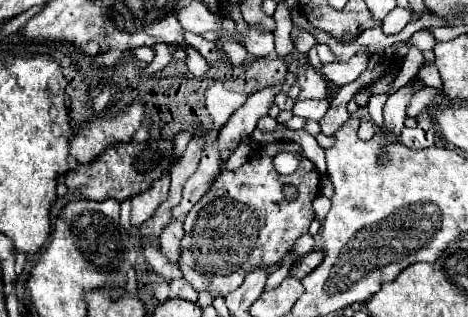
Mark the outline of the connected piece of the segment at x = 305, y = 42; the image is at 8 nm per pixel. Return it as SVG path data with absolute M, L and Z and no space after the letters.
M295 24L293 30L291 30L291 40L293 40L295 48L297 48L301 54L307 54L309 48L315 48L315 46L319 44L319 40L315 38L315 34L311 34L309 30L299 28L297 24Z

